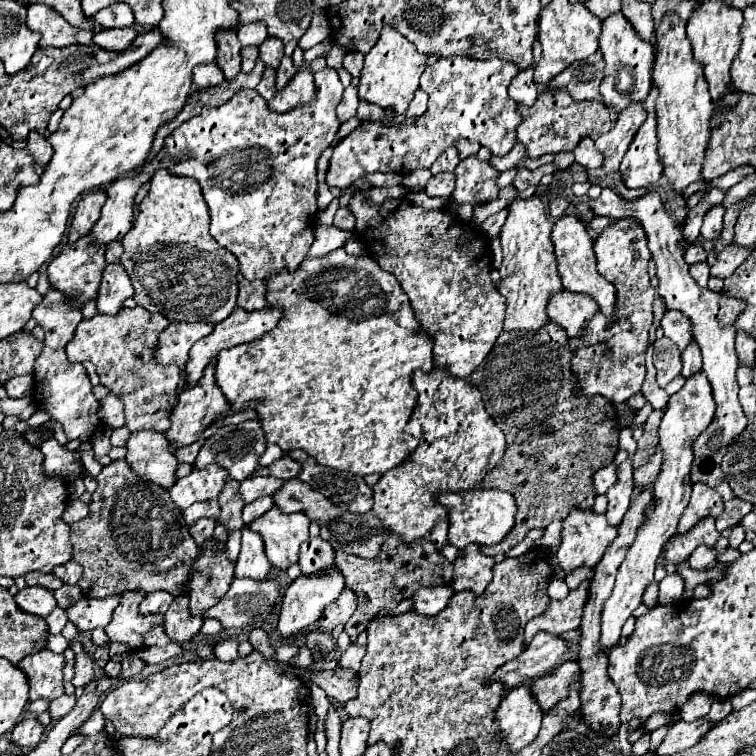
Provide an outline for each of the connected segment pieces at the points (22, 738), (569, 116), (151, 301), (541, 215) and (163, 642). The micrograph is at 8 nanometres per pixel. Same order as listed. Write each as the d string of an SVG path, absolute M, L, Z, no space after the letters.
M23 718L15 728L11 730L11 740L19 748L35 748L43 740L43 726L37 722L37 718Z
M561 88L561 90L541 92L537 96L535 104L525 110L523 122L517 128L517 142L521 142L525 146L527 158L537 158L537 156L543 156L543 154L557 154L557 152L573 150L583 136L591 136L595 140L599 134L603 134L607 130L609 130L609 110L603 108L601 102L575 102L569 96L569 92L565 88Z
M157 170L139 206L137 224L121 238L121 244L125 248L121 264L133 282L139 306L177 322L217 324L233 312L239 264L211 238L209 208L197 180Z
M533 196L529 200L515 198L509 202L509 216L501 228L501 248L503 248L503 262L499 268L501 282L497 284L499 294L503 294L507 304L505 324L503 330L527 330L537 332L543 328L547 318L547 302L551 294L559 292L561 280L557 274L557 264L553 256L553 244L551 244L551 220L547 220L545 206L541 198Z
M153 628L149 634L145 634L145 644L165 648L165 646L169 646L169 644L173 644L173 642L167 640L167 634L163 632L163 628Z

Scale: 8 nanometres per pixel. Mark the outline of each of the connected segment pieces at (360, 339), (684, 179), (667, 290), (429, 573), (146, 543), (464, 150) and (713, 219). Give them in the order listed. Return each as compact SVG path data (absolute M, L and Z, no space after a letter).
M343 248L333 250L321 258L305 258L303 264L299 264L297 270L291 272L273 272L267 278L267 304L271 306L281 306L283 308L283 316L279 320L279 324L267 332L261 340L253 340L247 344L239 344L231 350L223 350L219 354L217 360L217 370L215 370L215 378L219 388L223 390L227 402L237 410L241 408L245 402L261 398L263 402L257 406L257 414L261 418L261 426L265 430L265 438L267 442L277 444L283 452L301 448L305 450L309 456L313 456L319 464L329 466L329 468L337 468L343 472L351 472L357 476L367 476L367 474L385 474L387 470L395 468L401 464L401 460L407 460L409 454L417 448L417 440L411 434L405 434L405 426L411 418L411 412L417 404L417 392L411 386L411 376L415 370L423 370L423 372L431 372L433 370L433 360L431 360L431 350L433 350L433 338L425 332L421 332L421 324L409 304L407 294L401 290L401 286L397 284L397 280L393 278L391 272L383 270L371 256L351 256L347 254Z
M665 16L657 26L657 56L653 68L653 84L659 88L657 96L657 152L663 164L663 174L669 186L683 196L691 182L703 180L703 156L707 150L707 140L711 140L711 116L713 104L703 78L703 66L693 60L691 44L685 36L685 22L679 16Z
M603 188L601 196L597 200L591 200L591 210L595 212L595 216L607 216L607 218L611 216L613 220L619 220L623 216L633 216L641 222L641 226L647 234L647 240L649 240L651 256L657 264L657 278L659 278L657 292L659 292L659 296L665 300L669 310L679 310L689 320L693 320L693 336L695 336L695 342L699 344L701 356L703 356L703 374L707 376L707 380L713 388L713 398L717 404L717 410L715 410L713 422L705 428L705 432L699 434L699 438L693 444L695 460L693 460L693 468L691 468L691 484L705 482L721 494L725 510L715 520L717 530L723 532L725 528L733 528L743 520L743 516L747 516L753 510L753 504L747 504L745 500L739 500L733 494L725 474L721 472L721 462L723 462L723 456L727 454L729 444L747 426L747 418L745 418L743 408L737 400L739 384L735 378L735 370L739 368L739 360L737 360L737 352L735 352L735 330L731 328L731 324L735 322L735 316L743 310L745 302L721 296L719 294L719 290L723 288L721 278L711 276L709 284L707 284L709 288L699 288L695 284L695 280L689 276L689 264L685 264L685 260L683 260L683 256L685 256L683 236L681 236L679 228L675 226L673 218L669 218L669 214L665 212L657 190L649 190L645 196L639 196L637 200L625 200L617 192L613 192L611 188Z
M395 534L387 536L377 558L365 560L347 552L335 552L335 564L345 578L345 588L353 588L357 596L357 610L343 628L353 642L381 610L395 608L403 598L411 598L421 586L451 584L453 572L451 562L447 562L447 558L443 558L427 538L413 544L403 544L403 540Z
M113 460L97 476L97 490L93 492L89 516L71 524L73 560L83 566L79 588L87 598L107 598L125 590L137 590L149 594L155 590L171 592L173 596L185 594L187 580L193 572L195 560L201 556L201 548L191 540L189 528L185 526L183 512L173 504L169 492L157 484L141 482L125 460Z
M463 140L463 142L457 144L457 150L459 150L459 157L461 160L471 155L476 155L479 148L481 148L481 146L479 146L477 142L465 142L465 140Z
M713 206L703 220L703 228L701 228L701 238L705 242L713 242L721 236L723 230L723 206Z

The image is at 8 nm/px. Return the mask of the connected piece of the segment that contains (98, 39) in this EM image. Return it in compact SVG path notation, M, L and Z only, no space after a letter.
M105 28L93 36L93 42L99 44L101 48L119 52L119 50L125 50L135 36L137 32L133 28Z

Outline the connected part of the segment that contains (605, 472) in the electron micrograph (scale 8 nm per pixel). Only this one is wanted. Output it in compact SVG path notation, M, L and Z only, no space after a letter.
M609 464L609 466L605 466L605 468L601 468L601 470L595 472L593 486L595 486L597 494L605 494L607 488L615 484L615 472L617 472L617 468L613 464Z

